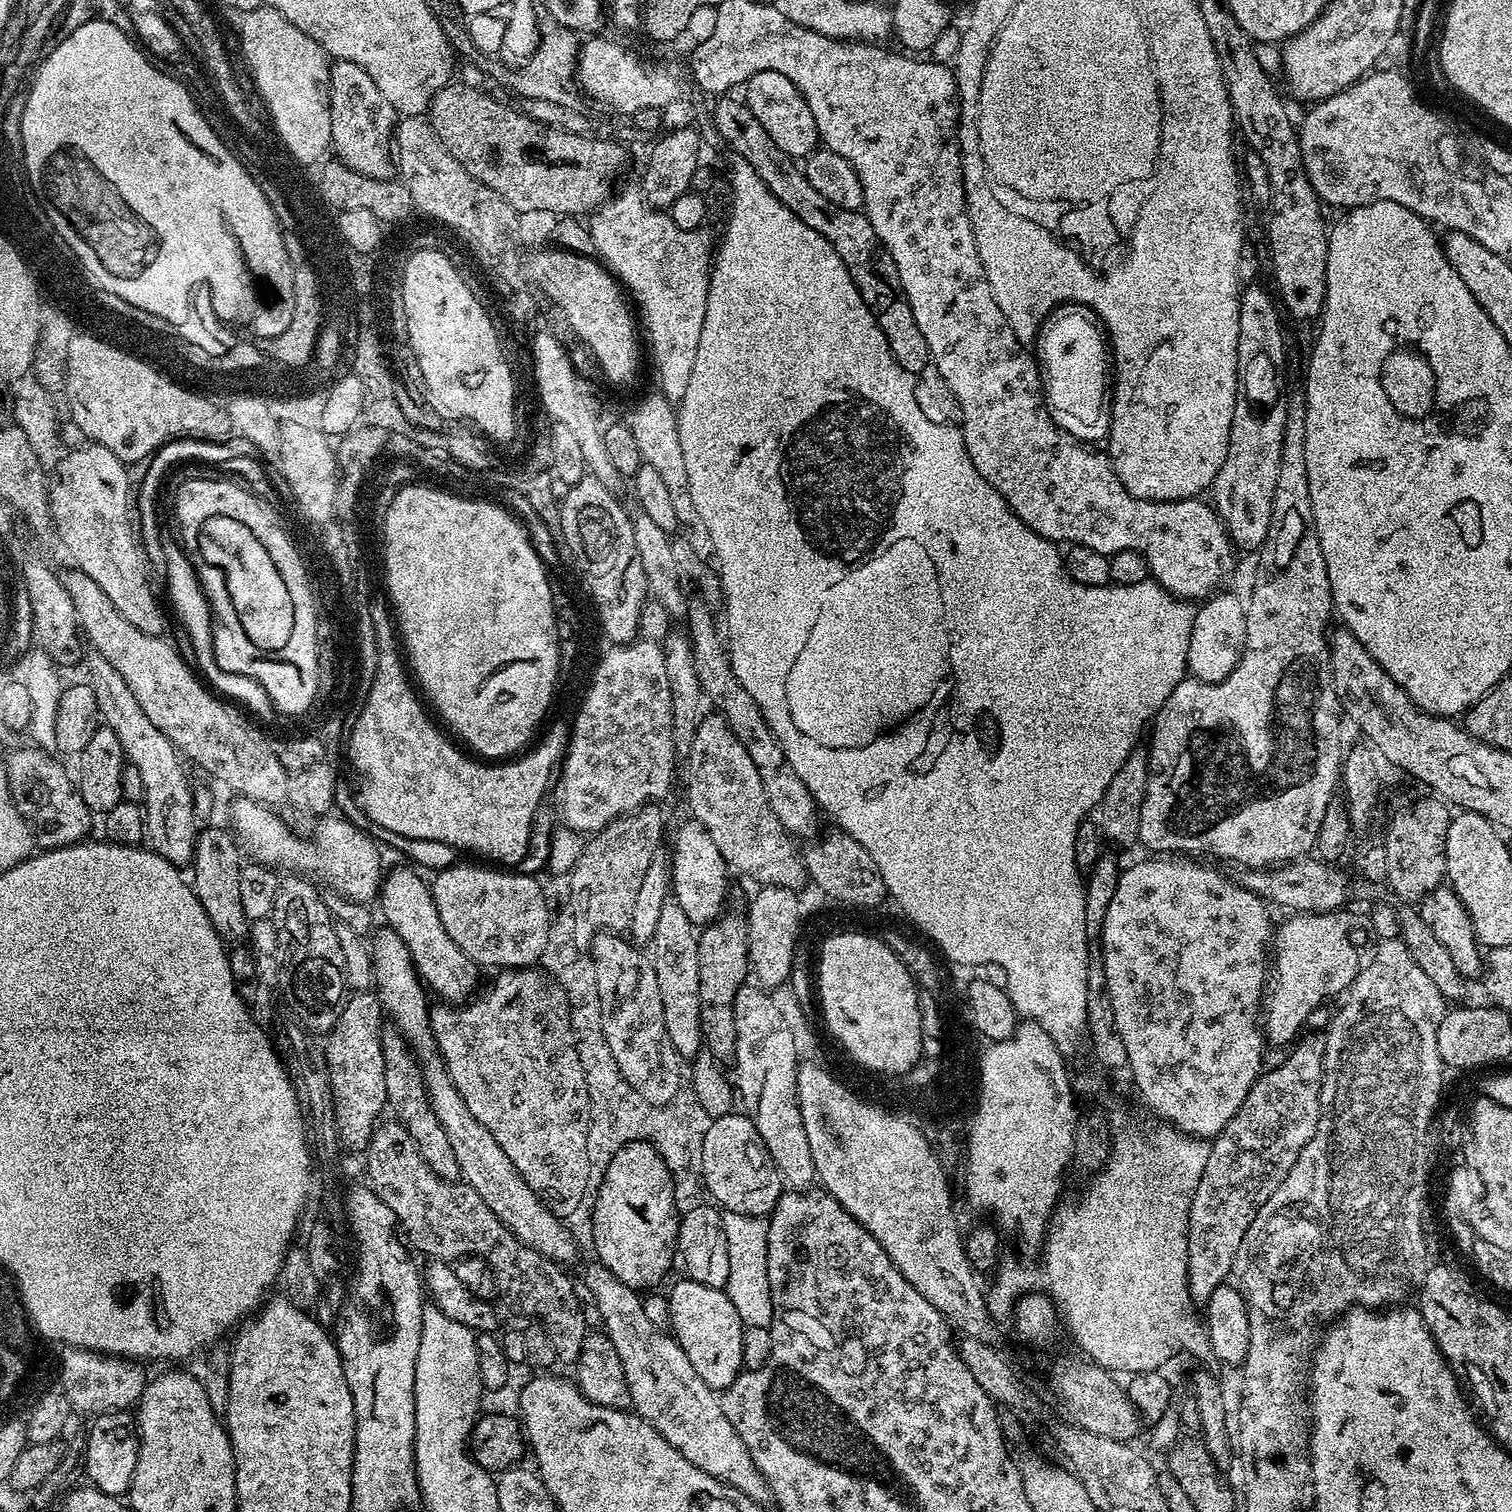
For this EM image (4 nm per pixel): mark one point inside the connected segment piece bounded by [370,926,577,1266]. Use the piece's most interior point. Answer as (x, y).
(483, 1165)

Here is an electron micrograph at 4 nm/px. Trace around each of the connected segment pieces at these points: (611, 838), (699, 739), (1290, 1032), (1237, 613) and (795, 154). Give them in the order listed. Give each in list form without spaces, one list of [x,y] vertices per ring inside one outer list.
[[[655,803],[645,804],[634,812],[619,816],[580,849],[578,862],[567,877],[572,889],[568,904],[572,916],[572,936],[575,947],[586,948],[597,933],[622,932],[631,922],[634,901],[641,889],[642,878],[650,867],[650,858],[664,839],[664,816]]]
[[[719,714],[705,715],[697,733],[694,734],[694,742],[686,761],[688,768],[688,808],[691,819],[702,822],[706,826],[706,834],[714,838],[714,846],[718,846],[718,854],[727,862],[729,869],[741,872],[756,884],[772,885],[774,887],[786,887],[800,890],[808,880],[808,872],[804,868],[804,857],[794,845],[793,837],[778,822],[774,810],[770,810],[770,802],[766,802],[766,790],[762,790],[762,778],[758,778],[758,769],[754,767],[754,761],[750,754],[746,754],[746,746],[738,742],[734,730],[724,717]]]
[[[1348,911],[1300,912],[1289,915],[1289,920],[1275,929],[1274,979],[1262,1004],[1262,1027],[1269,1045],[1291,1045],[1301,1035],[1310,1012],[1331,1001],[1331,996],[1347,993],[1359,974],[1360,943],[1366,928]]]
[[[1217,591],[1196,608],[1194,630],[1190,630],[1188,672],[1202,682],[1222,682],[1238,666],[1246,642],[1246,607],[1232,592]]]
[[[774,70],[754,72],[748,79],[746,91],[749,110],[754,114],[754,118],[758,118],[758,122],[762,122],[766,134],[774,138],[774,146],[778,146],[778,150],[793,158],[805,158],[816,151],[818,137],[814,126],[814,114],[810,114],[806,98],[802,98],[798,86],[794,86],[790,78],[785,78],[783,74],[778,74]]]

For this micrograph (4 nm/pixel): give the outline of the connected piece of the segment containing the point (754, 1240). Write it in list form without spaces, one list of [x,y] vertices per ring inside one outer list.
[[[724,1212],[723,1230],[729,1247],[729,1277],[725,1292],[742,1318],[745,1327],[769,1327],[772,1323],[773,1302],[770,1294],[769,1271],[766,1270],[768,1249],[768,1225],[757,1216],[746,1216],[737,1212]]]

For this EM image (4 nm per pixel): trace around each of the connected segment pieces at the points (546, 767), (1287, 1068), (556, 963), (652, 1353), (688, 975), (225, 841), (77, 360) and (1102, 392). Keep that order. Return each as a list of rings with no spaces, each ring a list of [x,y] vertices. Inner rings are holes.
[[[376,606],[371,609],[370,621],[372,631],[376,635],[377,669],[374,672],[374,678],[369,692],[365,696],[364,704],[361,705],[359,712],[356,713],[355,720],[350,724],[352,733],[349,734],[348,732],[346,736],[348,760],[352,763],[353,770],[356,771],[356,800],[360,803],[356,804],[358,805],[359,811],[363,813],[369,825],[376,824],[379,827],[385,827],[386,830],[400,834],[404,838],[446,843],[449,844],[450,847],[459,850],[461,853],[473,852],[476,856],[485,856],[485,858],[488,859],[485,861],[491,862],[496,866],[516,866],[512,864],[522,863],[524,855],[528,852],[528,843],[532,840],[532,823],[536,820],[536,811],[540,808],[540,799],[543,798],[544,791],[548,788],[548,783],[550,783],[551,780],[553,783],[554,773],[557,771],[558,765],[563,761],[565,752],[568,751],[568,738],[570,735],[569,725],[567,723],[554,725],[544,737],[542,737],[543,735],[539,737],[539,740],[541,739],[540,745],[538,745],[533,752],[525,751],[519,758],[512,758],[507,762],[481,762],[471,755],[468,755],[469,757],[463,756],[463,754],[432,725],[431,718],[424,713],[424,708],[420,705],[421,697],[418,695],[417,689],[414,687],[413,681],[406,671],[406,664],[402,659],[402,652],[398,647],[397,637],[394,635],[394,624],[390,619],[389,609],[387,607],[384,608],[377,608]]]
[[[1319,1031],[1301,1035],[1291,1045],[1288,1057],[1276,1070],[1263,1073],[1254,1082],[1246,1102],[1226,1122],[1226,1126],[1211,1141],[1210,1158],[1206,1158],[1206,1170],[1194,1190],[1188,1219],[1188,1289],[1192,1302],[1197,1306],[1207,1305],[1214,1290],[1231,1277],[1234,1258],[1250,1222],[1258,1210],[1282,1186],[1286,1174],[1298,1162],[1298,1154],[1307,1148],[1314,1138],[1320,1121],[1320,1091],[1324,1081],[1324,1038]]]
[[[549,949],[541,956],[540,964],[543,971],[556,980],[566,992],[567,1002],[571,1008],[571,1028],[575,1034],[578,1058],[582,1064],[583,1073],[586,1074],[590,1103],[588,1135],[586,1136],[589,1181],[598,1182],[605,1176],[605,1168],[610,1158],[622,1145],[630,1141],[647,1140],[659,1149],[660,1156],[666,1160],[669,1168],[675,1169],[673,1188],[677,1213],[683,1214],[694,1210],[702,1203],[702,1182],[693,1169],[692,1171],[679,1170],[677,1166],[684,1156],[679,1146],[680,1134],[677,1128],[684,1130],[688,1127],[688,1140],[694,1146],[699,1143],[699,1138],[709,1128],[712,1117],[696,1102],[695,1093],[690,1090],[676,1095],[669,1105],[653,1105],[634,1092],[621,1078],[621,1072],[618,1070],[617,1062],[614,1061],[609,1042],[602,1034],[600,998],[598,998],[594,966],[591,959],[581,951],[571,951]],[[596,1136],[604,1140],[605,1152],[596,1152]]]
[[[589,1258],[585,1262],[584,1269],[580,1272],[580,1280],[596,1303],[596,1312],[604,1323],[603,1335],[607,1336],[614,1350],[618,1350],[618,1358],[626,1374],[626,1386],[630,1390],[631,1407],[636,1415],[650,1422],[650,1426],[654,1426],[654,1430],[658,1430],[658,1434],[662,1434],[662,1438],[666,1438],[666,1442],[670,1442],[670,1446],[674,1446],[674,1450],[678,1450],[678,1454],[682,1454],[686,1462],[698,1466],[698,1470],[710,1474],[710,1478],[718,1478],[723,1484],[734,1486],[755,1504],[767,1505],[772,1500],[772,1491],[769,1490],[768,1483],[764,1481],[760,1471],[754,1466],[754,1460],[750,1458],[750,1450],[746,1450],[746,1442],[738,1438],[738,1430],[734,1430],[726,1414],[722,1414],[719,1395],[710,1386],[706,1386],[702,1378],[698,1378],[698,1370],[690,1366],[690,1358],[686,1358],[675,1336],[669,1334],[663,1327],[656,1326],[647,1317],[647,1312],[643,1309],[644,1301],[641,1293],[637,1289],[626,1286],[626,1282],[618,1282],[618,1278],[610,1274],[606,1265],[595,1258]]]
[[[667,900],[650,943],[650,959],[655,969],[658,990],[661,993],[663,1018],[667,1034],[681,1059],[690,1060],[701,1053],[703,1038],[700,1020],[697,933],[682,908],[674,900]]]
[[[227,827],[224,828],[208,828],[205,832],[203,829],[197,835],[196,848],[190,863],[191,886],[202,902],[202,910],[206,910],[206,918],[210,918],[216,933],[225,942],[244,942],[250,936],[250,921],[242,906],[240,888],[242,848],[235,835]]]
[[[74,337],[67,341],[68,361],[64,364],[64,376],[68,379],[68,408],[72,411],[72,420],[80,427],[80,432],[91,443],[106,446],[120,460],[147,461],[163,444],[171,440],[207,440],[209,444],[223,444],[231,437],[224,413],[216,411],[204,400],[196,399],[180,388],[172,387],[168,381],[160,379],[155,372],[149,371],[144,364],[128,359],[120,352],[96,340]]]
[[[1060,304],[1040,323],[1034,359],[1056,427],[1081,442],[1103,441],[1112,425],[1114,392],[1110,387],[1110,341],[1099,313],[1085,304]]]

